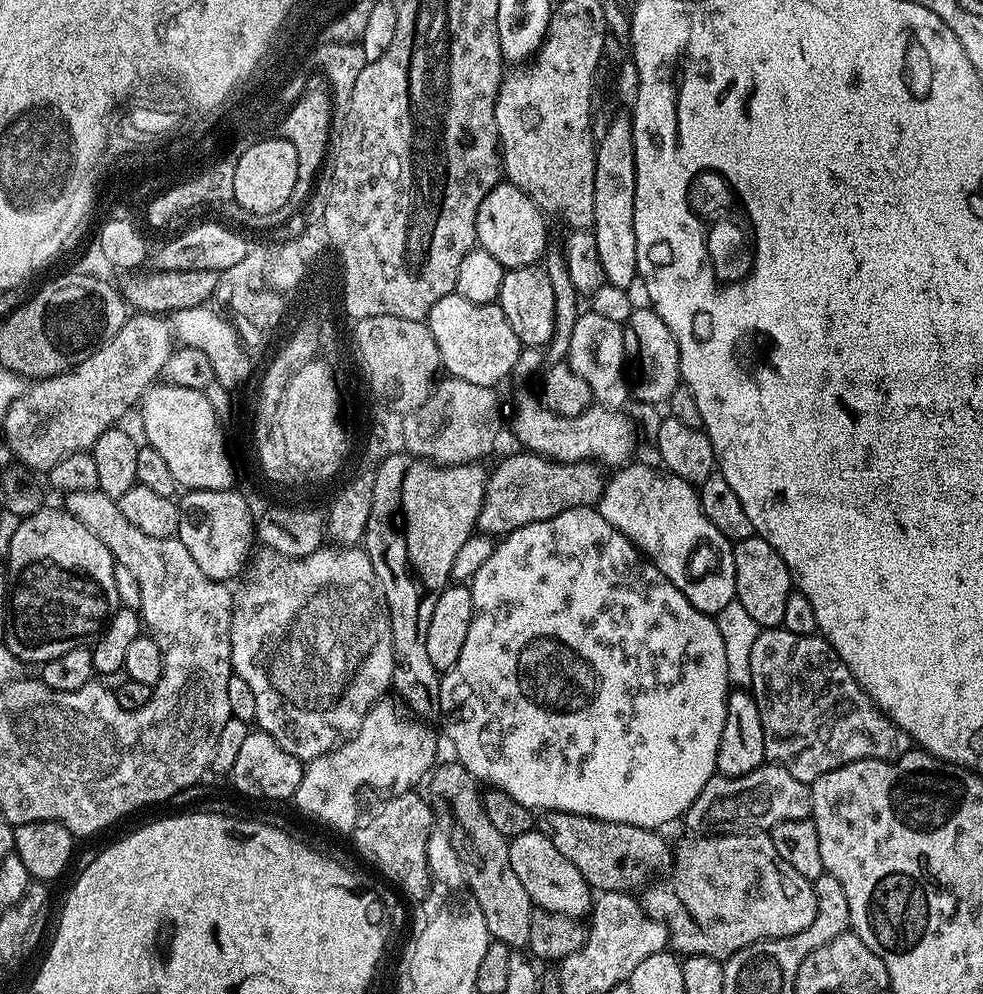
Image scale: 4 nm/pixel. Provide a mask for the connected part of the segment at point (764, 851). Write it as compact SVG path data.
M752 830L747 834L708 834L705 840L696 840L689 848L684 848L680 852L680 880L660 880L656 885L645 887L642 895L642 905L648 915L653 919L659 920L668 929L668 939L671 947L677 953L683 954L685 957L690 956L709 956L710 959L725 961L728 957L733 956L738 950L742 950L746 946L750 946L759 940L777 940L783 936L793 936L802 930L806 930L806 926L810 926L810 922L814 922L816 917L816 889L813 881L802 878L802 874L798 874L798 870L794 870L794 866L790 866L790 862L786 862L778 854L778 850L774 850L774 842L771 835L765 834L760 830Z

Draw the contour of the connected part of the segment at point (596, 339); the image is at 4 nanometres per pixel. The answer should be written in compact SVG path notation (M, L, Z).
M591 310L581 311L578 322L574 322L574 334L570 334L570 350L566 363L572 367L574 374L590 386L593 401L597 405L623 409L630 400L630 385L626 379L624 362L624 330L618 321L611 321L605 315Z

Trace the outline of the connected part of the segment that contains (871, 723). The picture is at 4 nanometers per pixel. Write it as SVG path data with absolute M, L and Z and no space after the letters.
M783 626L763 629L750 649L750 678L750 691L756 699L758 714L762 714L765 761L779 764L803 784L810 786L822 774L855 760L896 760L906 751L903 730L872 703L842 658L819 634L799 636L790 634Z

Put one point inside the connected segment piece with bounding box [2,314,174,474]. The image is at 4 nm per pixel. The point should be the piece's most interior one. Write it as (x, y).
(55, 417)

